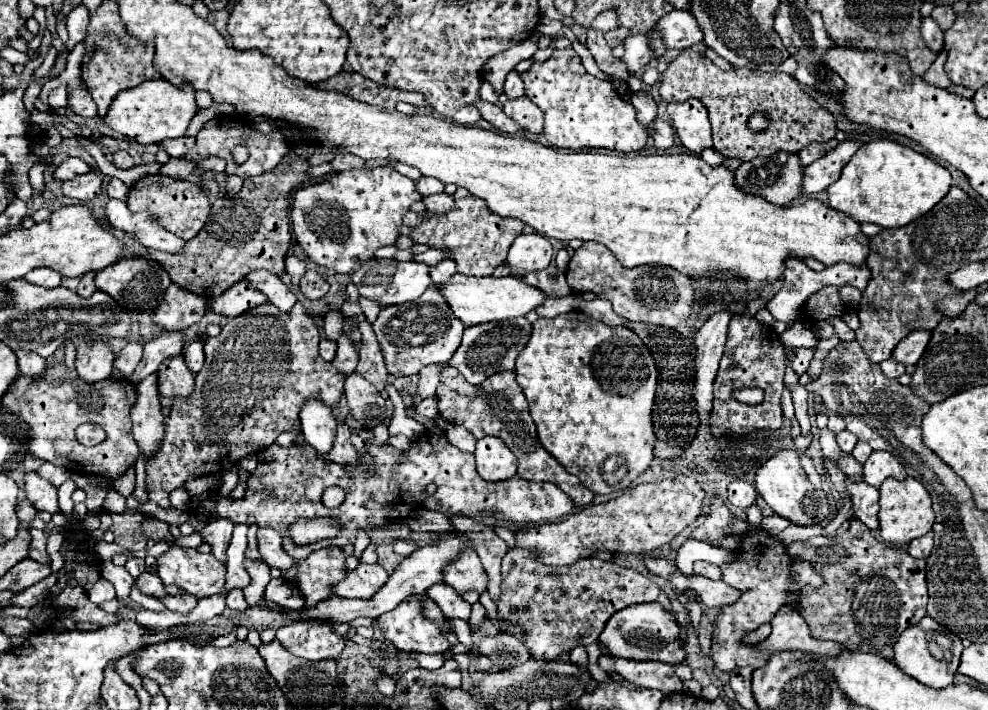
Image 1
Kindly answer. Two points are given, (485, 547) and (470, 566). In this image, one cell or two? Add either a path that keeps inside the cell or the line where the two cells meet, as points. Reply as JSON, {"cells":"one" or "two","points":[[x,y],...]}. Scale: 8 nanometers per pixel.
{"cells":"two","points":[[473,548],[475,549],[477,555],[479,556],[483,569],[486,571],[489,577],[489,580],[487,582],[487,592]]}

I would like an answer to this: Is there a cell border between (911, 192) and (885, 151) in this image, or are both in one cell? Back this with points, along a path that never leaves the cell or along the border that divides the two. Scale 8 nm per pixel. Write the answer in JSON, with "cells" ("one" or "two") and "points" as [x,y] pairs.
{"cells":"one","points":[[906,169]]}

